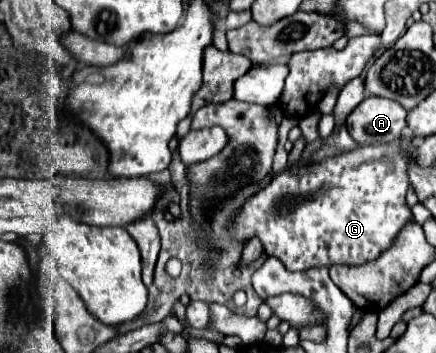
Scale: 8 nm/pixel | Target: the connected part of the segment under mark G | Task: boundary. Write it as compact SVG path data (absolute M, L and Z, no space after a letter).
M405 144L361 146L307 168L299 166L285 170L283 174L271 178L267 186L245 204L235 222L235 234L243 242L251 236L259 236L265 252L283 260L289 270L307 270L313 266L329 268L331 264L361 264L375 260L385 248L389 248L399 228L413 218L405 204L405 192L409 188L405 174L407 152L415 152L415 148Z

